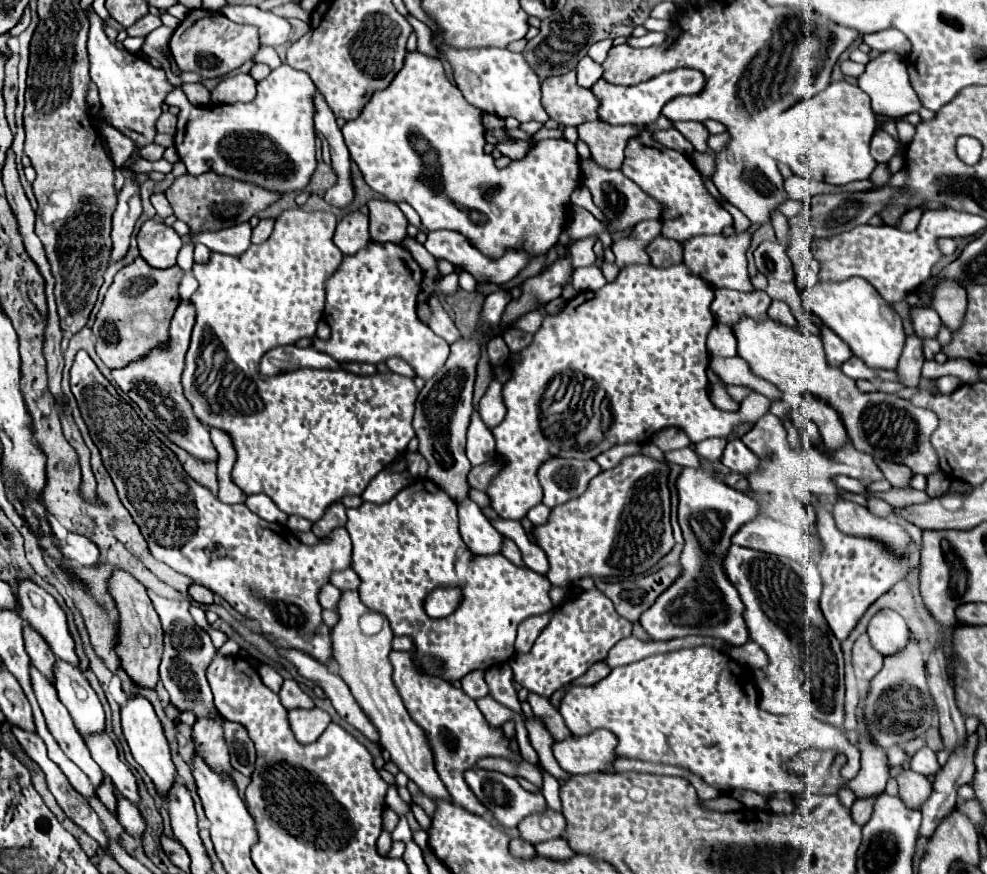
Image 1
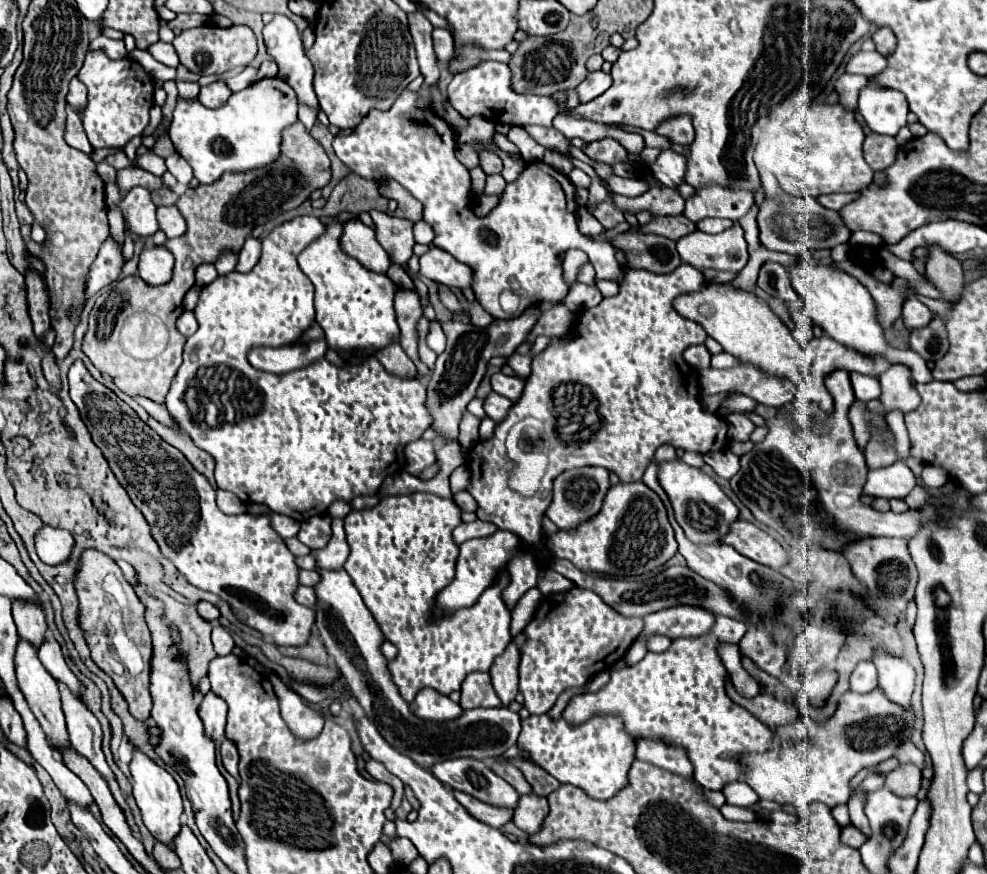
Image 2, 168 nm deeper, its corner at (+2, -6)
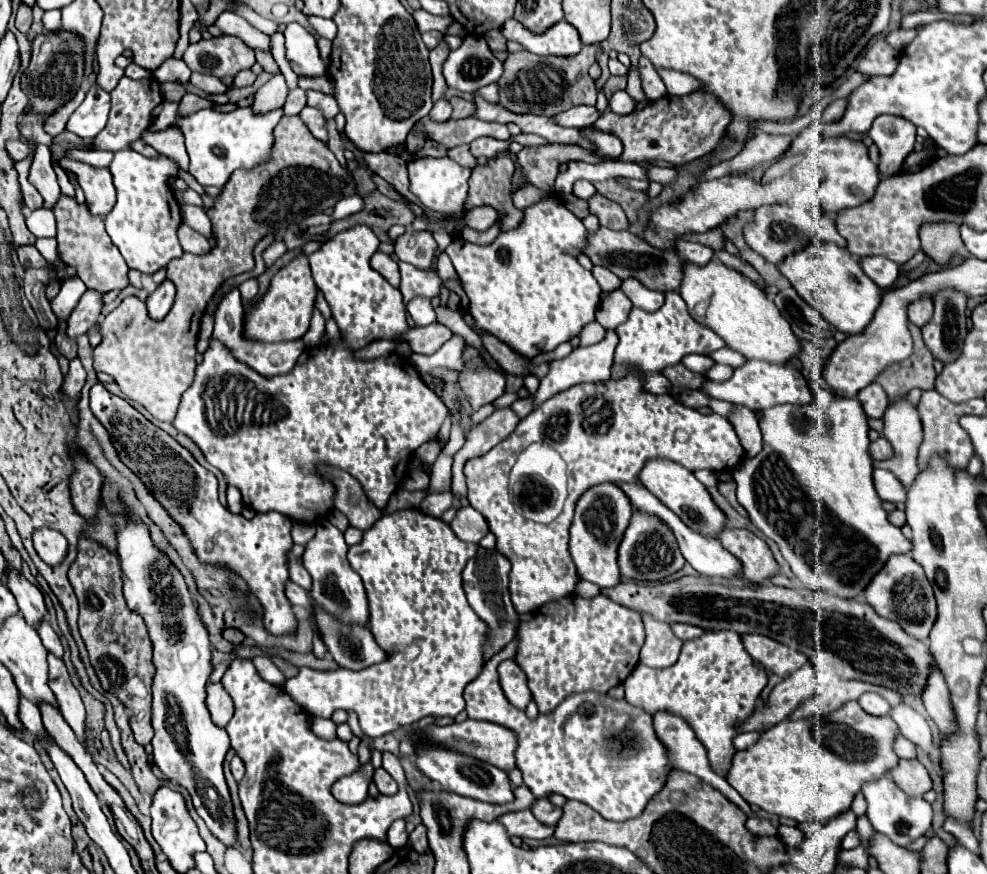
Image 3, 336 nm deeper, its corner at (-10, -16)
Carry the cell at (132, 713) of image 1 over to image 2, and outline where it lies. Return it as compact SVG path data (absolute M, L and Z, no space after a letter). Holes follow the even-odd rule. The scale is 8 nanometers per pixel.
M134 752L134 758L130 762L130 772L132 772L132 788L134 788L134 798L142 814L144 826L150 830L150 834L166 844L172 846L176 834L180 834L182 828L182 798L176 780L172 774L168 774L164 768L156 766L148 756Z

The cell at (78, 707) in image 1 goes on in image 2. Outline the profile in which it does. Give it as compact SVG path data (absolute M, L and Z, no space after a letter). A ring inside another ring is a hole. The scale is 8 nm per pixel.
M48 634L48 638L44 638L44 646L40 646L38 656L40 656L40 662L44 664L44 668L52 674L52 678L64 682L74 694L80 696L80 680L66 666L60 644L54 640L54 636Z

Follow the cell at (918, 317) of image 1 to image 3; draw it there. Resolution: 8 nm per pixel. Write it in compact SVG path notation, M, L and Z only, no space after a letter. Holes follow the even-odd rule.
M922 298L922 300L912 302L908 306L908 318L918 328L922 328L924 324L928 324L932 320L932 314L934 314L934 306L932 306L930 298Z

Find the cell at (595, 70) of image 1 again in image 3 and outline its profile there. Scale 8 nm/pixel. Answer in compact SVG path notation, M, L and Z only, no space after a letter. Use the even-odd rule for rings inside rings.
M624 90L622 92L614 92L612 98L608 100L608 110L612 110L614 114L620 114L620 116L630 114L634 110L634 106L636 106L636 102Z

